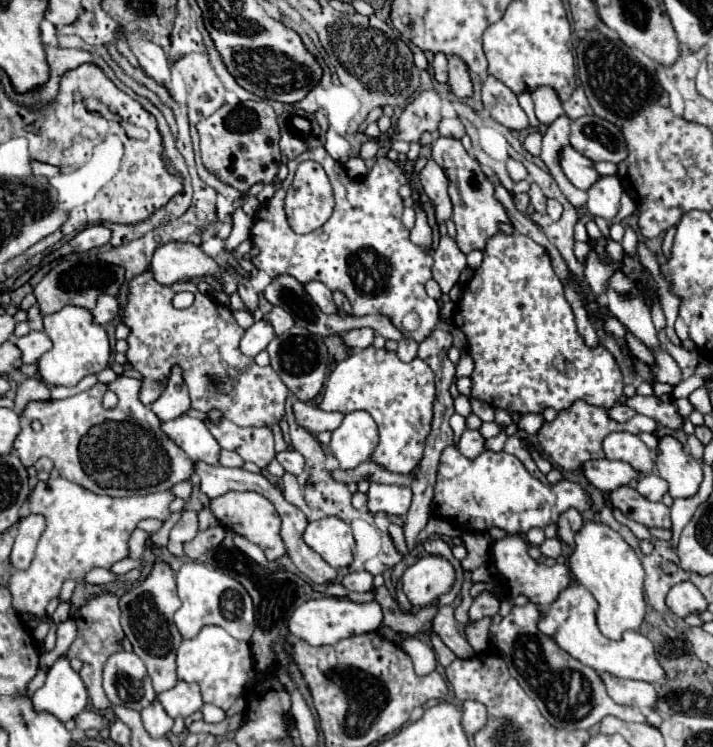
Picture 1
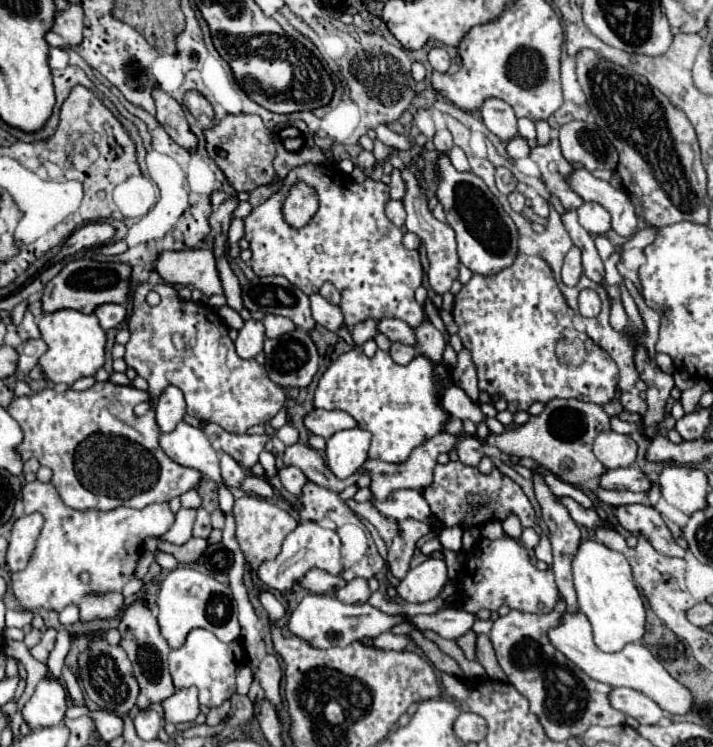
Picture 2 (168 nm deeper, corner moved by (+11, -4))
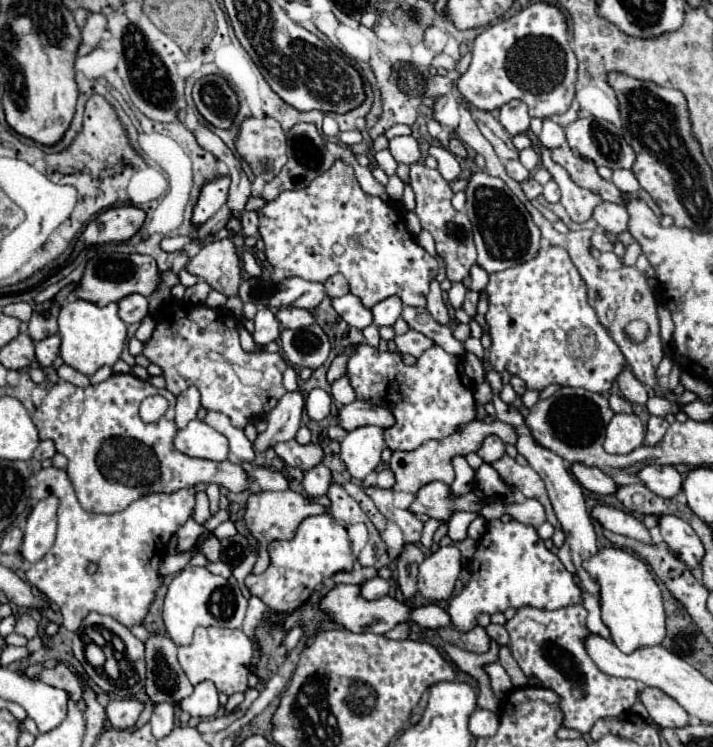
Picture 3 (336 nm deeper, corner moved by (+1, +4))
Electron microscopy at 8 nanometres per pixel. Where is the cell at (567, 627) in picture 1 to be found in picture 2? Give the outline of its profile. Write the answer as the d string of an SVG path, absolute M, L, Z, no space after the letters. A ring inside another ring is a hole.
M564 612L560 626L548 630L548 638L554 648L558 648L570 662L574 662L580 670L584 670L590 678L604 682L608 686L626 686L634 688L638 692L644 692L648 698L652 698L662 710L670 714L686 714L692 708L692 696L688 688L684 688L680 682L676 682L664 668L662 664L650 654L650 650L640 644L628 644L616 654L606 654L602 652L594 640L592 640L592 630L590 622L584 612Z

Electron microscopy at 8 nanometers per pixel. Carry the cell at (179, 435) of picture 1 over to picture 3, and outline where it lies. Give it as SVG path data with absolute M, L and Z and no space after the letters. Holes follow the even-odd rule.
M198 418L192 420L186 428L178 430L174 446L186 456L206 458L214 462L222 462L228 456L228 440Z

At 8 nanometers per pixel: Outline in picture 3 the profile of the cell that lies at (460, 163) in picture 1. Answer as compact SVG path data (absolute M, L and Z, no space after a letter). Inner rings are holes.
M476 172L470 176L470 184L466 188L466 214L474 226L474 242L478 248L476 264L488 274L524 264L538 254L538 226L532 222L524 204L500 178L494 178L486 172Z

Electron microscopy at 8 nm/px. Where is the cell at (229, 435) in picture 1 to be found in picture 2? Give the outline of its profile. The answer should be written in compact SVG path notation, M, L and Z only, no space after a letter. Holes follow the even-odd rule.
M208 424L204 428L210 444L216 452L226 452L232 456L244 470L250 470L258 462L258 454L264 450L268 436L250 436L250 434L230 434L218 424Z

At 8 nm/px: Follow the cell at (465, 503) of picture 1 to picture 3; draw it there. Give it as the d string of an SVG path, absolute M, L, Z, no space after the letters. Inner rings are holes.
M596 506L592 510L592 516L604 528L608 528L610 532L616 532L616 534L622 534L622 536L628 536L628 538L652 544L650 532L642 524L642 520L638 520L636 516L632 516L632 514L624 512L624 510L618 510L618 508L612 508L612 506Z

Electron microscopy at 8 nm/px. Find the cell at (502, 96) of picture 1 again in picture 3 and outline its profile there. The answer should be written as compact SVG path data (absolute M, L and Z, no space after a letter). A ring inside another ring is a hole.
M512 100L500 108L500 124L510 134L522 134L530 128L530 114L528 106L520 100Z

